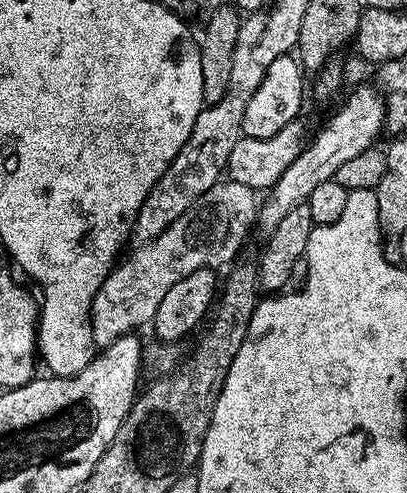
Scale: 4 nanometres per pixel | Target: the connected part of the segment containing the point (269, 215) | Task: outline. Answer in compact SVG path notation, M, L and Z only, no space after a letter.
M376 86L357 87L349 96L347 95L344 96L344 99L346 98L345 104L330 117L329 124L314 139L312 136L306 142L304 149L299 153L299 157L295 157L295 161L291 161L291 165L287 165L287 169L283 169L283 177L279 177L279 181L275 181L275 185L270 187L264 198L260 200L255 227L258 232L262 231L262 236L268 237L272 231L279 229L279 221L283 221L284 215L291 213L291 209L295 209L295 205L306 202L309 195L315 193L315 189L319 185L323 185L323 181L334 178L338 169L346 161L356 157L359 153L363 153L363 149L372 147L378 142L377 134L382 134L385 126L385 101L380 90Z

